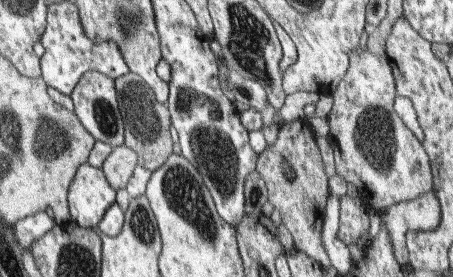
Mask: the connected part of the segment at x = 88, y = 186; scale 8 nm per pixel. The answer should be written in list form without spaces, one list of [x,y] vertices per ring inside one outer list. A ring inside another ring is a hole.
[[[88,162],[82,164],[68,191],[72,224],[84,228],[98,226],[113,203],[116,203],[116,191],[108,183],[103,169]]]

